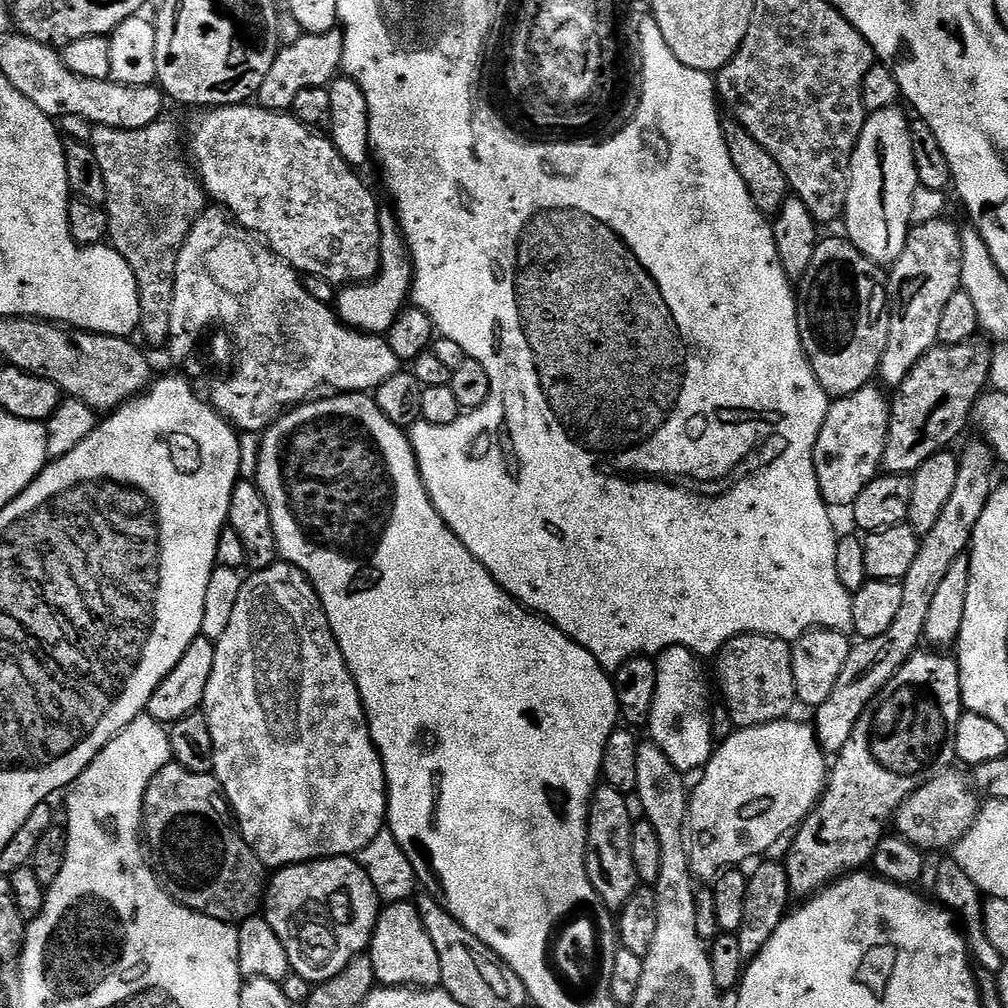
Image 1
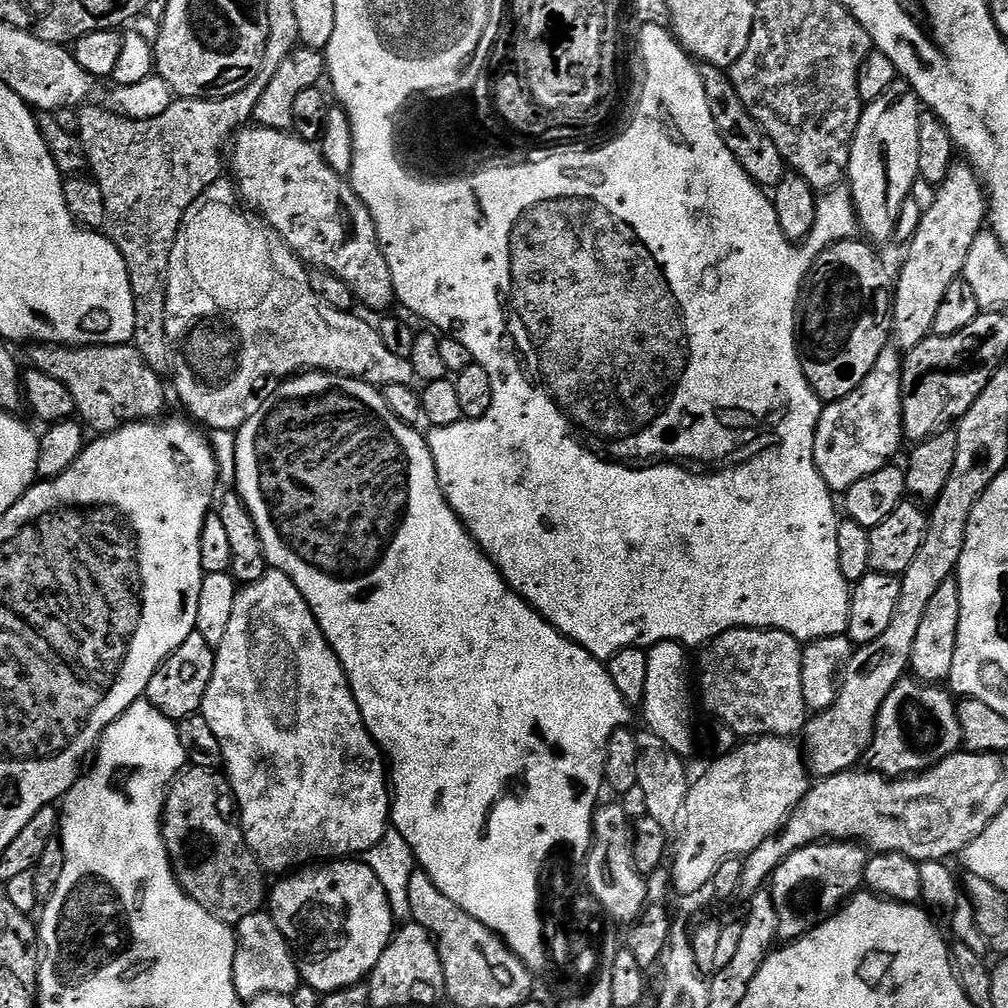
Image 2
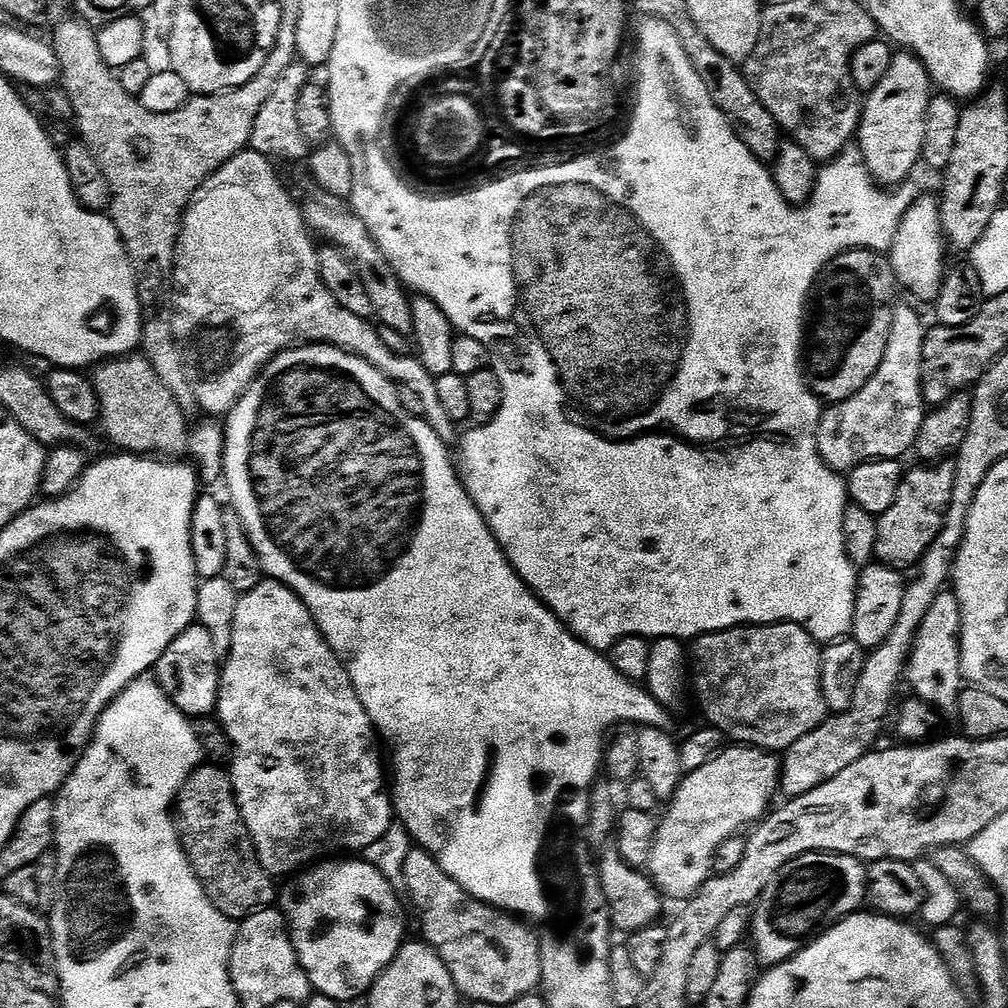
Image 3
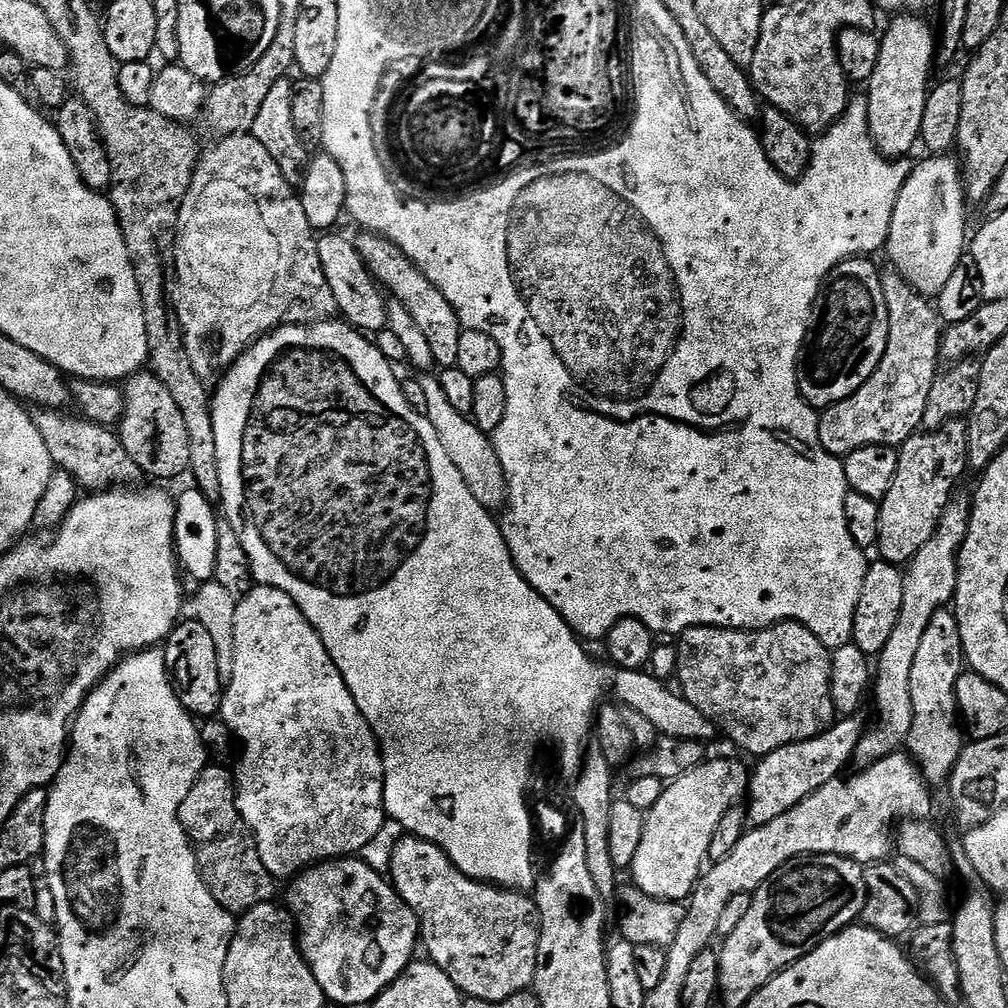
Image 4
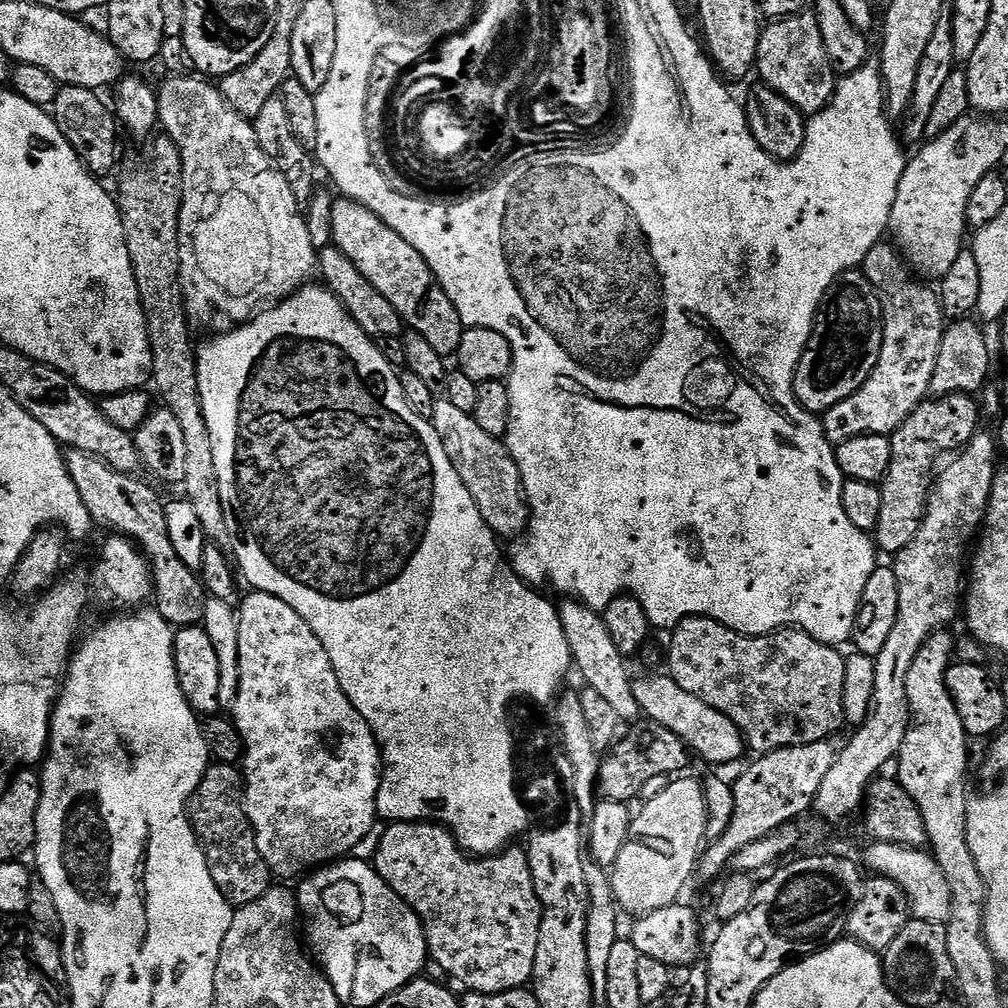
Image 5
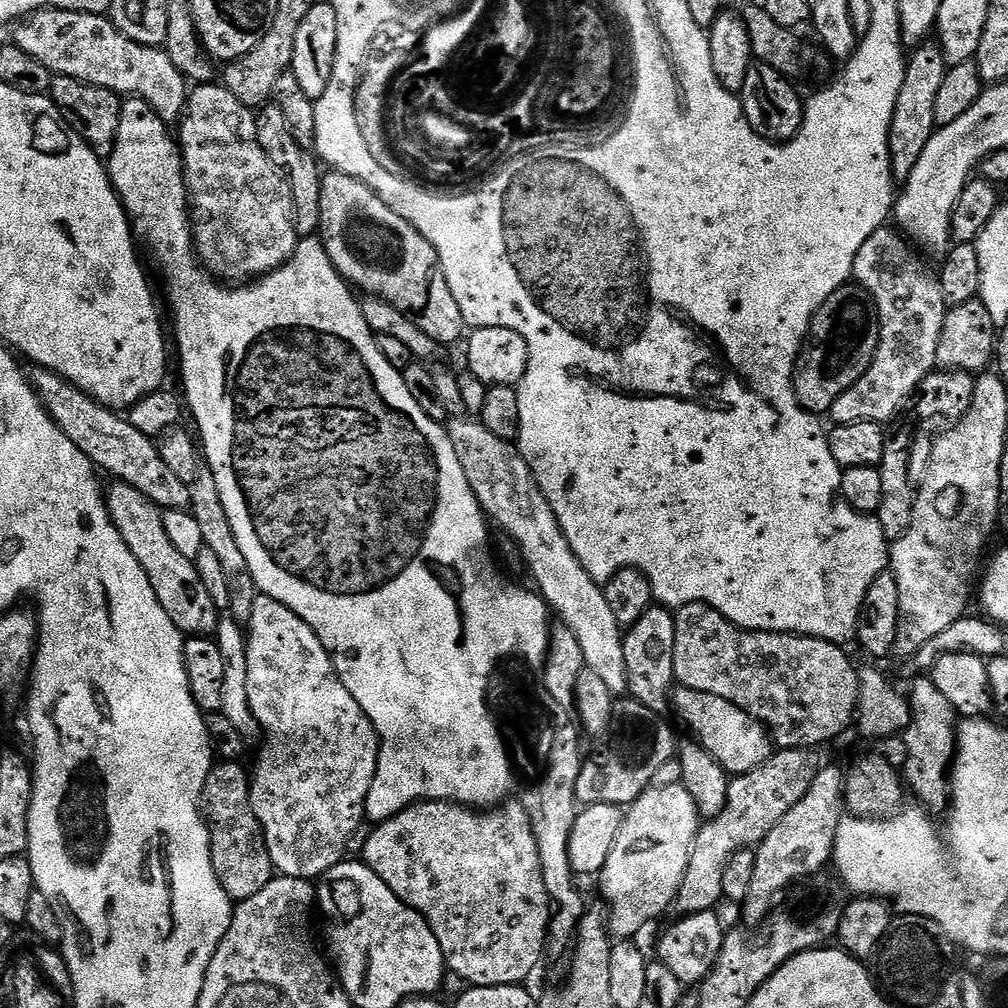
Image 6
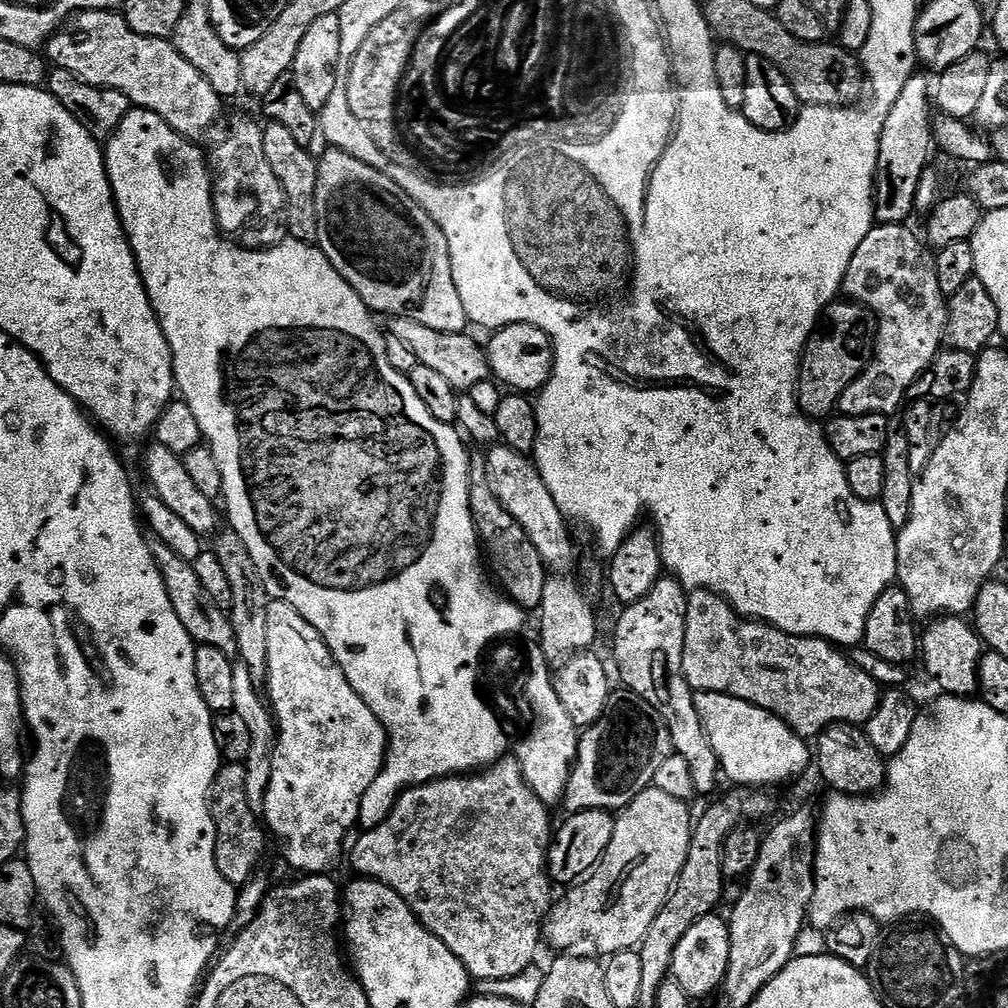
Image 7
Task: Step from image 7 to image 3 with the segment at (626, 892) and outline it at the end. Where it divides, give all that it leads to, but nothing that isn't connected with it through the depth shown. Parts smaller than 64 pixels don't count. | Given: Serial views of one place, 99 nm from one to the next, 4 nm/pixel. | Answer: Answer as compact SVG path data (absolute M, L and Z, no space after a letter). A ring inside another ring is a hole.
M728 747L732 748L726 749L721 756L720 753L713 755L712 760L702 766L702 770L689 772L681 779L680 787L667 805L668 813L659 817L652 860L647 871L652 883L665 897L673 896L679 902L684 902L695 896L699 888L713 875L712 859L718 846L725 844L732 836L741 835L747 824L752 826L763 820L773 807L772 795L777 795L780 787L780 760L762 748Z

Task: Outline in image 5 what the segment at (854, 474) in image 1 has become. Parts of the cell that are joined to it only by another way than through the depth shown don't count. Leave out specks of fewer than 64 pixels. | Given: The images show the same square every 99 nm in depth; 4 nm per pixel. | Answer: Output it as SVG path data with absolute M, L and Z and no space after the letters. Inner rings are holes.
M887 242L875 244L875 246L873 246L870 250L870 254L866 254L866 258L862 265L862 271L865 278L876 287L876 291L880 294L880 301L884 304L884 337L882 338L882 354L878 358L878 362L874 366L874 370L870 374L870 378L867 382L863 384L863 386L860 387L853 396L846 398L842 402L838 402L838 406L834 406L830 409L830 411L823 413L822 423L824 425L824 433L826 434L828 441L833 446L846 442L850 438L858 438L862 434L878 434L879 436L891 437L892 433L897 432L897 430L903 426L909 414L916 409L918 405L924 403L932 386L934 366L938 362L938 350L942 346L942 338L944 337L944 330L946 327L944 307L940 305L940 298L937 289L935 287L927 288L926 285L919 284L919 282L915 280L917 277L914 275L913 269L906 263L905 257L901 255L901 253L897 251L891 243L889 244L890 245L888 245Z

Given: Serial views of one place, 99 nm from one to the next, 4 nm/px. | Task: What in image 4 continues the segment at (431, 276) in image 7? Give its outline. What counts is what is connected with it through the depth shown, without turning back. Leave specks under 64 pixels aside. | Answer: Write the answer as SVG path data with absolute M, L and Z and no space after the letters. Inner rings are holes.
M360 234L360 237L355 237L354 243L358 254L362 254L362 262L366 262L377 284L391 299L402 302L402 306L406 306L406 310L414 317L414 323L422 329L422 334L426 334L437 365L441 369L456 367L458 338L462 325L456 308L450 306L450 302L446 302L442 290L438 290L438 286L434 286L434 282L430 282L430 278L426 278L422 270L418 270L418 266L414 266L414 262L410 262L410 258L402 254L398 246L394 246L384 237Z

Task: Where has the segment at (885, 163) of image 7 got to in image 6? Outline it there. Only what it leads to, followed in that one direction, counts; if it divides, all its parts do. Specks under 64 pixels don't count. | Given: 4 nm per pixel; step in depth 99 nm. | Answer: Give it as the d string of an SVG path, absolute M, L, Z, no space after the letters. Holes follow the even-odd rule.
M925 42L915 47L907 57L902 90L898 90L898 102L894 106L894 118L888 139L892 155L893 181L903 182L910 178L910 170L914 170L918 158L922 158L922 150L926 150L926 142L930 142L933 132L937 129L934 105L938 98L938 89L942 86L949 67L944 51L936 42Z

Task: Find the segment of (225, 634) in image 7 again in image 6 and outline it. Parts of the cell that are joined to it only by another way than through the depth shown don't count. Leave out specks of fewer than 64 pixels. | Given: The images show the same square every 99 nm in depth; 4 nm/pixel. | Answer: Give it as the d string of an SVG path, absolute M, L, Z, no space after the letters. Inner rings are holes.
M112 482L111 485L109 483L106 488L106 499L118 534L122 534L126 546L130 546L130 554L134 554L134 558L138 558L138 563L142 565L142 570L146 570L146 578L150 578L150 586L154 586L154 594L158 594L158 602L162 602L162 610L166 610L170 622L174 622L174 626L178 626L178 630L184 633L185 637L215 637L216 627L220 625L222 619L221 609L214 606L214 601L210 599L210 594L206 591L202 578L198 578L195 560L186 558L186 554L182 554L175 548L174 542L170 542L170 537L166 535L164 512L154 501L146 498L146 494L142 494L142 490L134 490L134 486L129 484Z

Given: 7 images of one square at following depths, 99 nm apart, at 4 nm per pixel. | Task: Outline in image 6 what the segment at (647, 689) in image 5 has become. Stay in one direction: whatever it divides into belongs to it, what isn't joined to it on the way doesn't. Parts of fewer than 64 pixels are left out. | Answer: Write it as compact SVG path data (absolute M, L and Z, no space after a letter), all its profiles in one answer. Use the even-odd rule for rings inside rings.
M680 686L673 691L670 704L674 712L676 708L681 722L692 731L689 732L691 739L714 754L716 761L733 777L762 766L774 751L768 729L724 698Z

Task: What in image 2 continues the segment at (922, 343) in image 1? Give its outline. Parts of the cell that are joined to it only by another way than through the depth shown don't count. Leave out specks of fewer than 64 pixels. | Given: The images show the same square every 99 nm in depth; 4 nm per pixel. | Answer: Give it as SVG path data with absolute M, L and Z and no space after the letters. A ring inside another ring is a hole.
M967 162L953 163L950 174L946 174L946 182L936 188L934 202L923 209L920 225L912 236L912 245L908 248L908 257L904 260L904 269L898 272L898 279L894 284L894 303L892 305L892 326L894 340L901 349L911 350L918 346L927 336L933 335L932 327L938 308L946 298L946 292L958 279L961 279L966 266L966 258L970 258L970 246L974 246L974 238L985 231L986 221L990 216L988 207L988 193L982 183L981 177L975 168Z

